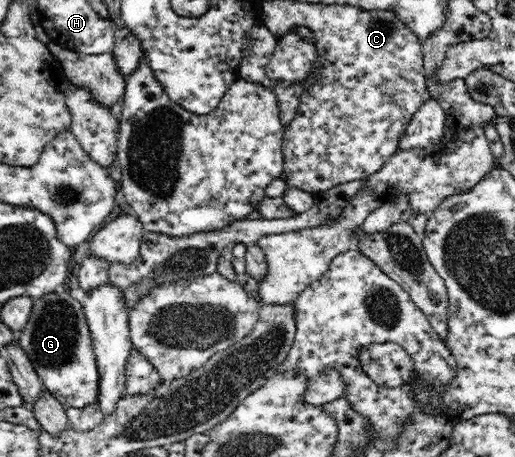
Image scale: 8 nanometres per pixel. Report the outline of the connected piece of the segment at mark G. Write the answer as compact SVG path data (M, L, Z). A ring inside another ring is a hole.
M65 288L48 292L46 295L34 299L31 316L23 330L18 333L17 341L21 345L21 349L27 353L43 386L61 401L64 407L83 409L87 406L97 405L100 393L98 363L92 336L86 323L86 314L83 312L82 303L67 294Z

